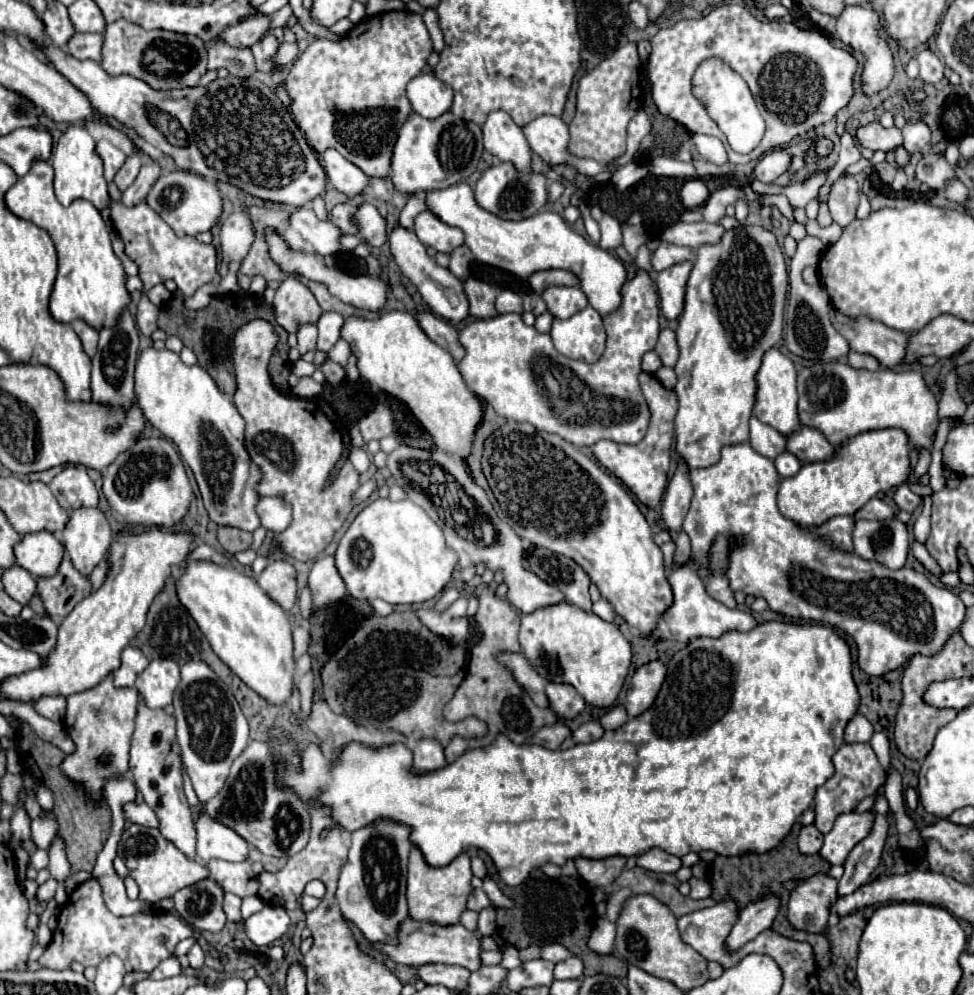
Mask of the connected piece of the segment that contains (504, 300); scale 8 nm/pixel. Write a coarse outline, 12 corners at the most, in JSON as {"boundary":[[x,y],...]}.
{"boundary":[[514,290],[496,296],[496,310],[522,314],[522,298]]}

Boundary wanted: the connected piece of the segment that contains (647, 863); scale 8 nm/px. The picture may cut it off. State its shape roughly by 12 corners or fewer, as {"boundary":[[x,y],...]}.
{"boundary":[[660,848],[640,854],[636,864],[674,874],[682,862]]}

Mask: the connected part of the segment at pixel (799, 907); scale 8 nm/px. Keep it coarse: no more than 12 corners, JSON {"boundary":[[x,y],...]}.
{"boundary":[[804,878],[790,892],[788,920],[822,934],[838,880]]}

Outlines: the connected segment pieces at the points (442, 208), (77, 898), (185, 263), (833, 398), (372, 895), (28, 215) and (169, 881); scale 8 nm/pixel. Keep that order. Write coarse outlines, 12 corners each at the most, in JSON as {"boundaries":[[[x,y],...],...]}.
{"boundaries":[[[466,182],[426,206],[476,260],[528,278],[574,272],[602,318],[622,304],[622,260],[552,210],[518,222],[478,206]],[[98,880],[66,900],[38,962],[98,966],[116,954],[128,972],[170,956],[146,914],[114,916]],[[112,202],[112,224],[144,284],[144,336],[159,308],[146,293],[174,280],[192,296],[216,276],[216,250],[176,236],[146,204]],[[814,364],[798,416],[834,446],[902,428],[932,448],[938,404],[920,372]],[[410,828],[352,832],[336,900],[370,942],[408,916]],[[36,160],[6,206],[46,230],[50,312],[114,326],[130,304],[110,232],[88,200],[62,206]],[[130,824],[118,856],[152,904],[208,878],[156,828]]]}

